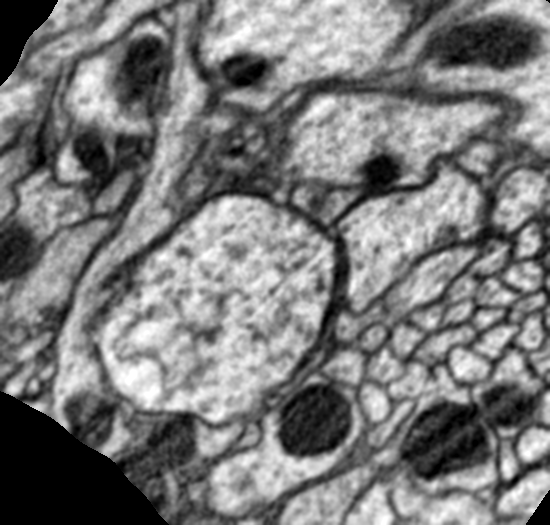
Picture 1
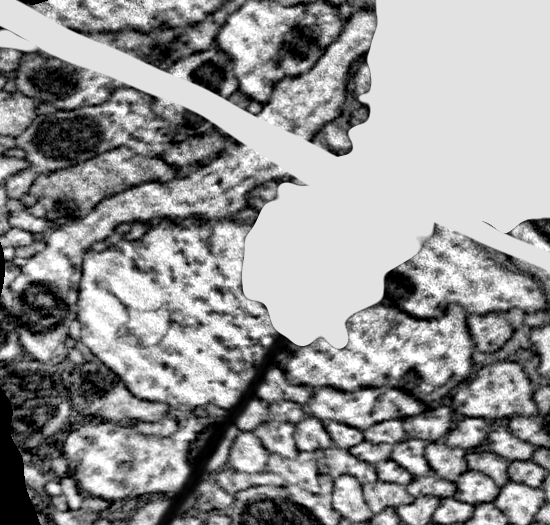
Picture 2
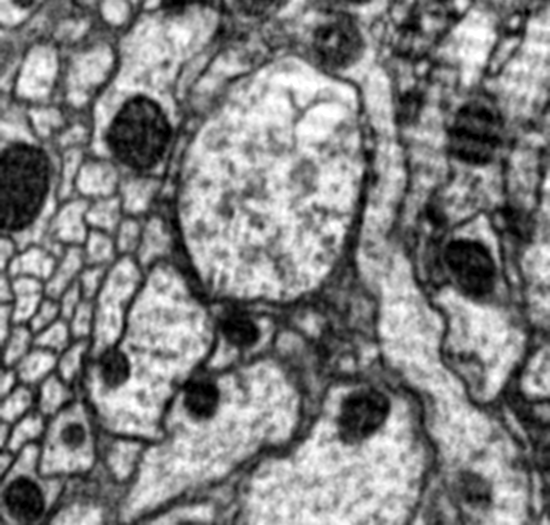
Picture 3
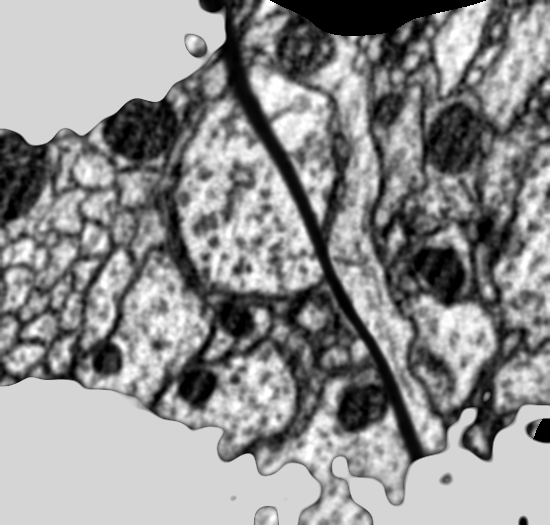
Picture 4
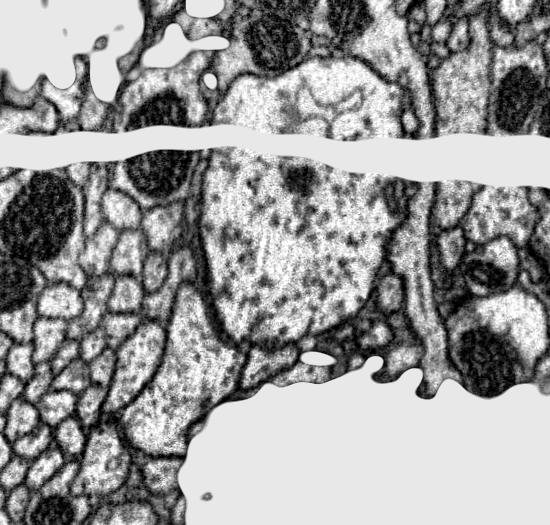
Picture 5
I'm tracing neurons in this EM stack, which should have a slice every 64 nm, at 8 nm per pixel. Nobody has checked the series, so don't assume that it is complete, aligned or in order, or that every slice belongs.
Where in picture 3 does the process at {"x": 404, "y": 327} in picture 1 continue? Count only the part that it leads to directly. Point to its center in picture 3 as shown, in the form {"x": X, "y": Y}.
{"x": 99, "y": 248}

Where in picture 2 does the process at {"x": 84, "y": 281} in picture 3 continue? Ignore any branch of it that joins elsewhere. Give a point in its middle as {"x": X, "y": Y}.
{"x": 342, "y": 436}

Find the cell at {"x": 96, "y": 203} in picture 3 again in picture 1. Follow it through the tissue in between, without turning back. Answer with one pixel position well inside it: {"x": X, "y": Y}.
{"x": 383, "y": 366}

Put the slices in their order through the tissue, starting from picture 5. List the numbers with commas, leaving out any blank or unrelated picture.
5, 1, 2, 4, 3

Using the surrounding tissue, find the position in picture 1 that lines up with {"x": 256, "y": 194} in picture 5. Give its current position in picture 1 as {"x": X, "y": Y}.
{"x": 254, "y": 338}

